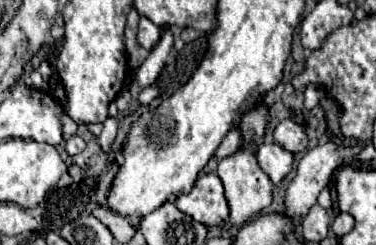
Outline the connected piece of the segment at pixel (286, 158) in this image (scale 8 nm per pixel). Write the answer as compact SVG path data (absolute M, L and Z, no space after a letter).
M265 142L257 148L257 162L273 180L273 184L277 184L291 172L293 154L279 148L279 144L275 142Z

